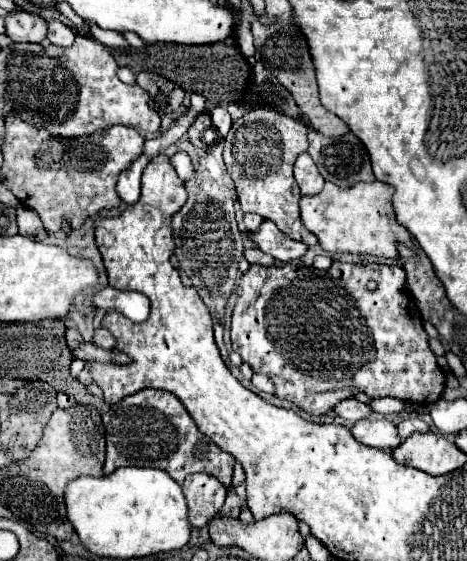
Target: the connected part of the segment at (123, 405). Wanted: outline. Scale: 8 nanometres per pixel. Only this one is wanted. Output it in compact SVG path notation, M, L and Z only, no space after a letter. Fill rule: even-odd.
M153 388L139 390L113 404L111 410L103 414L103 424L107 440L105 474L113 474L121 466L151 466L165 470L179 484L183 484L189 474L205 472L215 476L225 488L231 486L235 458L199 432L175 394Z

